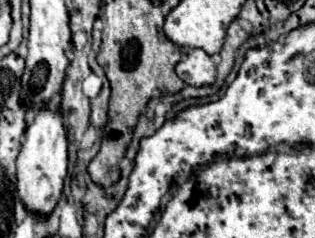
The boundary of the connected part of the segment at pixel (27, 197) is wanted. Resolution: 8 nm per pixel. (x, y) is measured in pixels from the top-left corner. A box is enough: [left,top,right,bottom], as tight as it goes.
[16,107,68,217]

